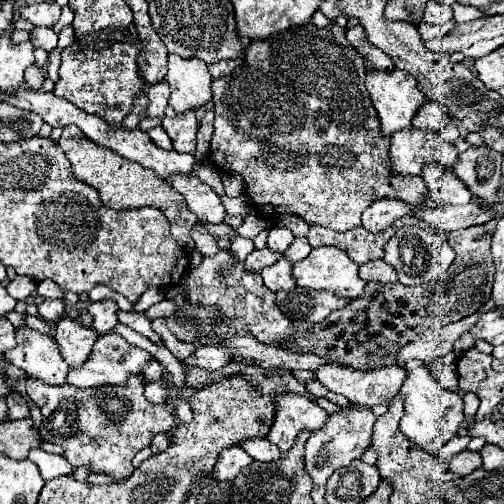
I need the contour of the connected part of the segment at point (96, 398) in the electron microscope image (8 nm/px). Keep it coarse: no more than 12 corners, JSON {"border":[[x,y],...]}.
{"border":[[144,375],[80,389],[26,379],[40,437],[114,479],[176,425]]}

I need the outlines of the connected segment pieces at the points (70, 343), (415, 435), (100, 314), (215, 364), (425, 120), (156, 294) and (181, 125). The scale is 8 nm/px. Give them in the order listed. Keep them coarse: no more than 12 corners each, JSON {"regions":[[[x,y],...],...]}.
{"regions":[[[64,315],[54,325],[54,341],[72,367],[86,363],[96,331]],[[408,361],[400,431],[418,447],[456,435],[464,401]],[[114,299],[92,303],[94,329],[108,333],[118,323],[118,303]],[[200,347],[184,361],[184,369],[216,371],[230,361],[226,349]],[[426,101],[412,119],[418,129],[440,131],[450,121],[446,105]],[[151,287],[135,304],[136,312],[144,312],[164,299],[161,290]],[[194,111],[164,117],[162,127],[178,153],[194,153]]]}

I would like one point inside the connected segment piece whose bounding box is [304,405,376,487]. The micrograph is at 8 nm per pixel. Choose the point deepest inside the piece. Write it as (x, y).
(346, 435)

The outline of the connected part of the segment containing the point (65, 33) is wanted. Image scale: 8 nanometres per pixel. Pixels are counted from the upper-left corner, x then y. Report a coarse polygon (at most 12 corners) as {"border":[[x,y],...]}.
{"border":[[71,25],[58,33],[57,48],[71,45],[75,34]]}

